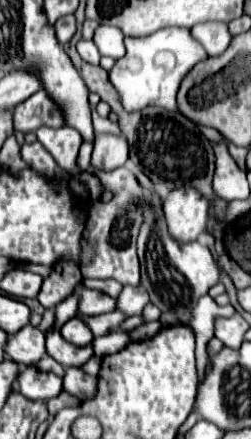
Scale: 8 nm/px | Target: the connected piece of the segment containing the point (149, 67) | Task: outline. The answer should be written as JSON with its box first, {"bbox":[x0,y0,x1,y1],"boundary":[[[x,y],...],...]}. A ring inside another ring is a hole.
{"bbox":[107,27,209,113],"boundary":[[[167,27],[159,29],[147,37],[125,37],[127,53],[115,61],[113,69],[107,73],[111,85],[119,93],[119,101],[127,113],[145,109],[145,107],[161,107],[167,111],[177,111],[175,95],[179,83],[187,71],[199,61],[205,61],[209,55],[205,49],[193,39],[191,31],[185,27]]]}

